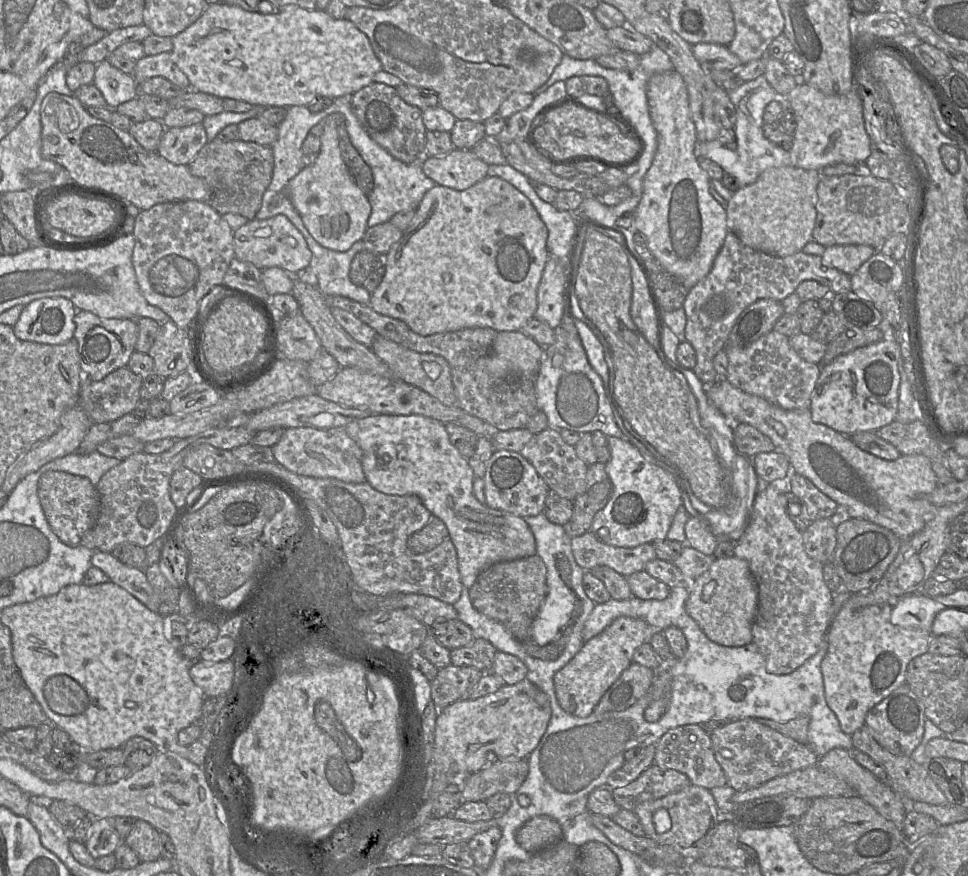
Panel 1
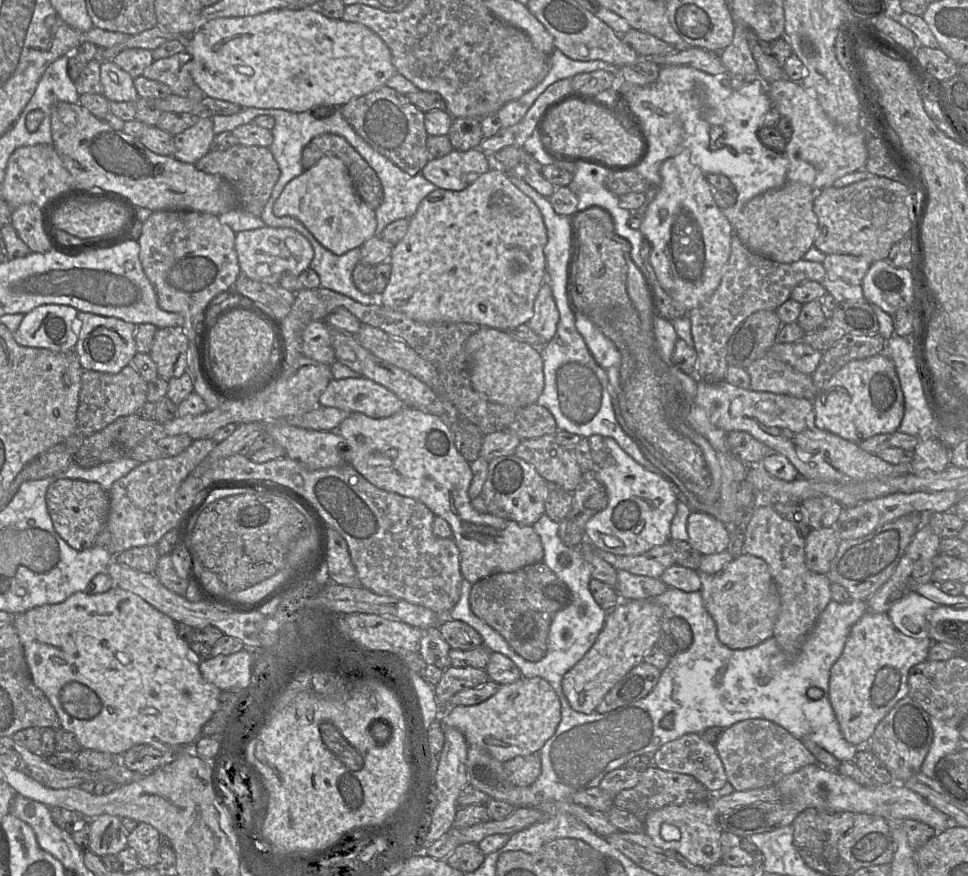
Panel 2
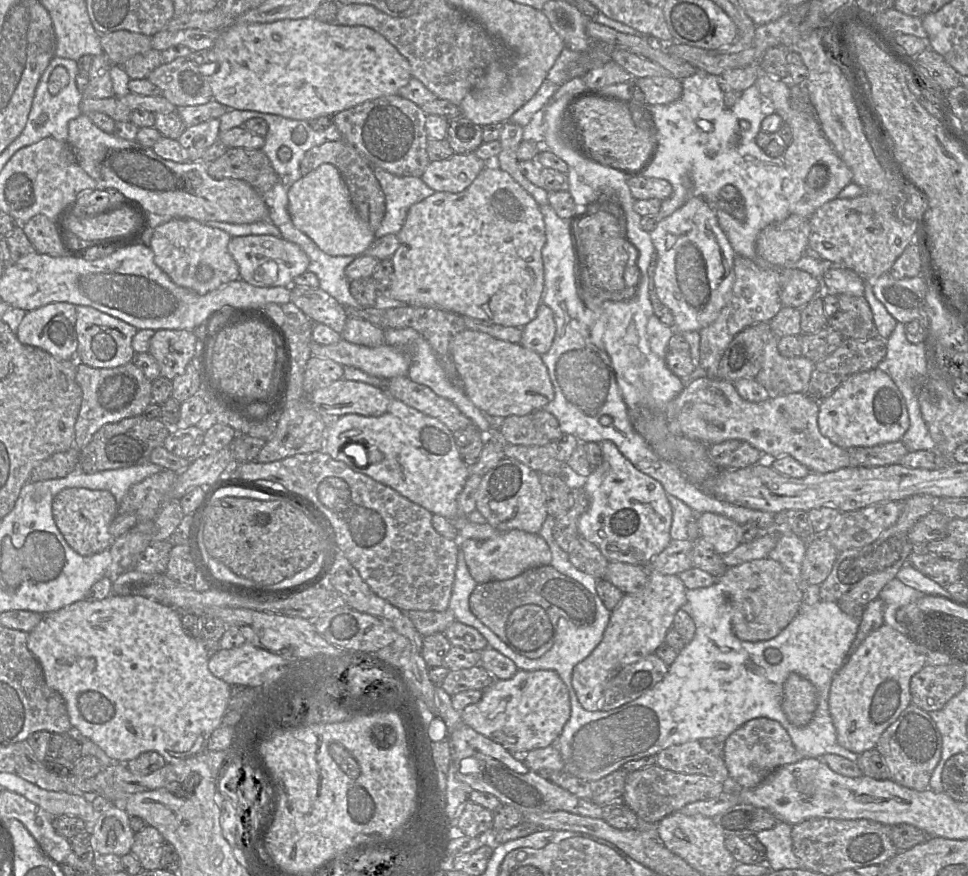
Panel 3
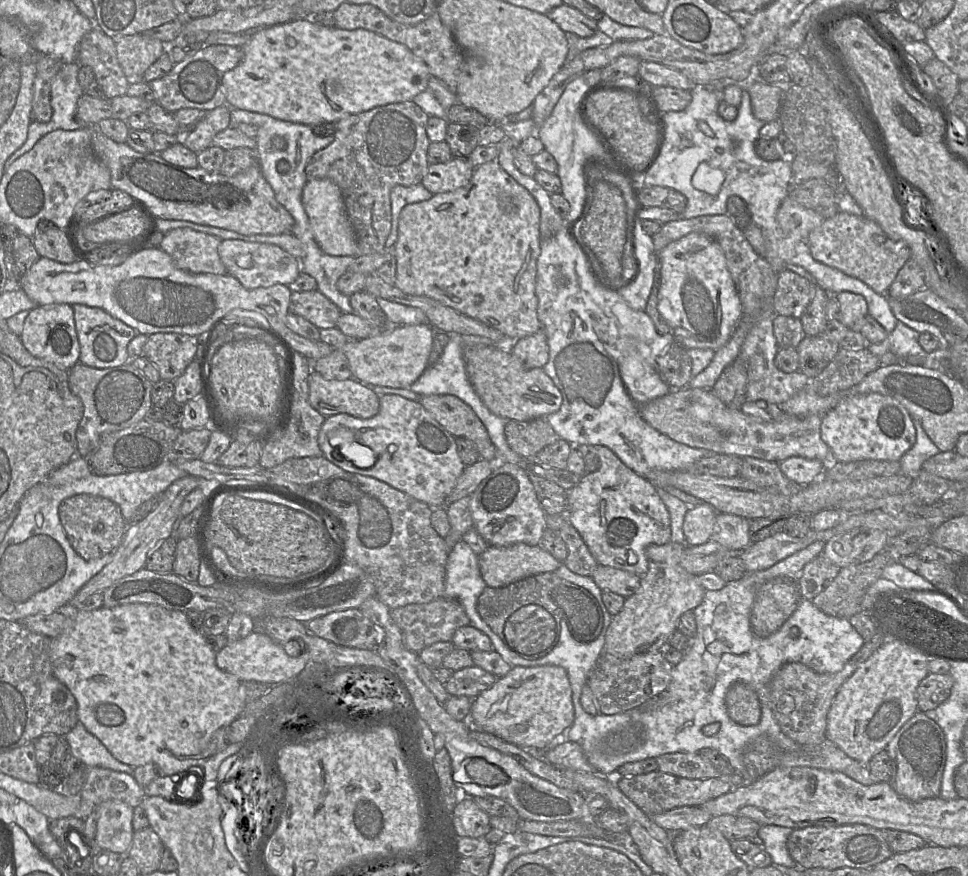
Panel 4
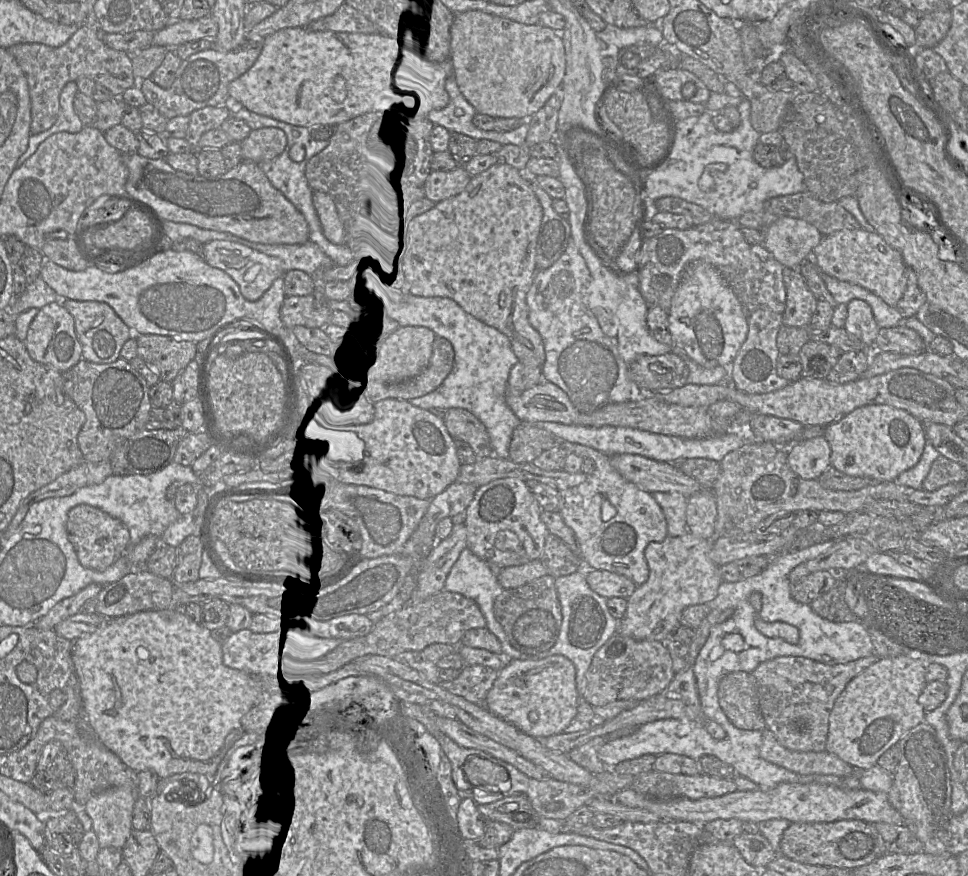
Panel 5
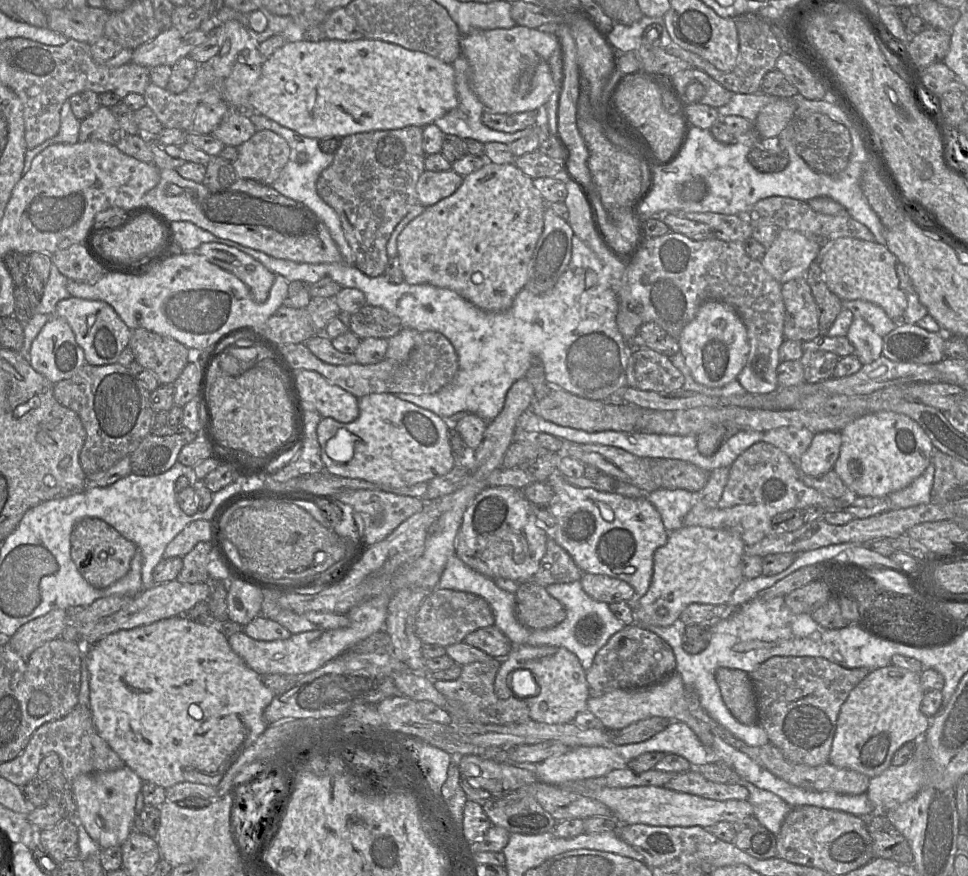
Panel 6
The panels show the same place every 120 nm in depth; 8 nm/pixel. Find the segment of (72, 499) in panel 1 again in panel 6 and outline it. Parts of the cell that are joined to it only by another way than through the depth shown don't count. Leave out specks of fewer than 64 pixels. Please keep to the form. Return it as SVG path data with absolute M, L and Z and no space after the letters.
M98 518L78 521L70 535L71 558L83 578L93 587L106 588L124 577L136 552L136 546L117 530Z

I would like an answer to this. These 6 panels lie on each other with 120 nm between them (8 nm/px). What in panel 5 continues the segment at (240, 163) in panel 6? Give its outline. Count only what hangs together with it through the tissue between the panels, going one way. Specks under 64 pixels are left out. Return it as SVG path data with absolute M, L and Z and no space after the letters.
M261 128L252 130L240 144L244 161L263 164L280 156L287 143L287 136L281 129Z

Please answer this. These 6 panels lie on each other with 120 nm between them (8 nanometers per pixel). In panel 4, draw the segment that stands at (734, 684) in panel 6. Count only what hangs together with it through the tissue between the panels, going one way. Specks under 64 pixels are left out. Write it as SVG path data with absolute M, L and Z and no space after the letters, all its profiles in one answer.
M743 682L734 683L726 693L725 706L729 717L741 726L757 725L761 707L756 692Z

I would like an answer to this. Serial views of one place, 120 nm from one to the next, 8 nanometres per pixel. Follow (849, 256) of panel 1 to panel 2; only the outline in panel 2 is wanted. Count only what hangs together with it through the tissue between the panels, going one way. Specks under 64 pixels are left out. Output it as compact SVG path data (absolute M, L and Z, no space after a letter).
M828 254L823 266L830 278L837 278L851 285L861 285L870 263L864 258L848 254Z

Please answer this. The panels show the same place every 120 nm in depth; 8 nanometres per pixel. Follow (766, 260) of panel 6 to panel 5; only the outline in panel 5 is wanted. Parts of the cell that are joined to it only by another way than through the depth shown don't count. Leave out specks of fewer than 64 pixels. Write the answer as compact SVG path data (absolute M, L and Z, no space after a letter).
M780 217L765 229L763 245L785 268L797 269L811 257L822 237L815 226L804 220Z

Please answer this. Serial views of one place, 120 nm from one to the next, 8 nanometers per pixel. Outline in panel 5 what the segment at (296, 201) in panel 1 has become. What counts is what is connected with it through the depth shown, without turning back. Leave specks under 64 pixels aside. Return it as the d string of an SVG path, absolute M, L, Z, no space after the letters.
M314 191L313 204L327 240L335 245L345 245L344 227L332 198L326 193Z

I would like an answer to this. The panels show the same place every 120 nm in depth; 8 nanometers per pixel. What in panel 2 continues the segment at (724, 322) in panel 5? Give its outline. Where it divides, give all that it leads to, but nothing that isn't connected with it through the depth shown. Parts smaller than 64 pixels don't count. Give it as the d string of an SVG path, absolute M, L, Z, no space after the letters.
M684 149L662 163L661 185L639 227L651 245L650 263L659 284L687 312L702 305L719 287L734 234L714 200L706 175L691 163L690 154Z

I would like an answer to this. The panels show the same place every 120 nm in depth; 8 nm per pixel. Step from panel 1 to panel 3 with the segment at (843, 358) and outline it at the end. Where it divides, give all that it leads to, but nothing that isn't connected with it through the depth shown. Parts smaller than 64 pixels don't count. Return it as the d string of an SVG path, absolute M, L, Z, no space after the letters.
M879 367L851 375L818 404L820 433L846 450L900 441L910 424L901 391L889 374Z

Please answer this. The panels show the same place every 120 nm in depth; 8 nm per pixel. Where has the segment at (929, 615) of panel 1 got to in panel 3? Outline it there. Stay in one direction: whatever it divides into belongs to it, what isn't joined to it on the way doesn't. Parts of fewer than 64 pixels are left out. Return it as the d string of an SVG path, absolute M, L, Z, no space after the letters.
M897 578L891 580L879 593L879 598L884 602L884 623L906 635L906 627L897 620L897 611L924 595Z

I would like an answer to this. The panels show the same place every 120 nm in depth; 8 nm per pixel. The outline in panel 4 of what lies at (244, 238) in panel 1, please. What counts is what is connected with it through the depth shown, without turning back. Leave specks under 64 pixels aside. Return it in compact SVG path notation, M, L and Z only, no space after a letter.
M222 240L218 254L227 274L238 279L247 289L267 288L276 284L289 285L301 273L300 260L277 245L246 242L242 240Z

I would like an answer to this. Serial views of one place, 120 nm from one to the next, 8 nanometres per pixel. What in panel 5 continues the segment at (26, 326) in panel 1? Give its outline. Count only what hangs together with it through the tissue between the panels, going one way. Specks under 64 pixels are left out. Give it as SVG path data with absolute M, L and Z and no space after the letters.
M61 301L39 309L28 328L24 344L35 362L50 366L61 373L68 371L82 359L82 346L77 338L74 318Z

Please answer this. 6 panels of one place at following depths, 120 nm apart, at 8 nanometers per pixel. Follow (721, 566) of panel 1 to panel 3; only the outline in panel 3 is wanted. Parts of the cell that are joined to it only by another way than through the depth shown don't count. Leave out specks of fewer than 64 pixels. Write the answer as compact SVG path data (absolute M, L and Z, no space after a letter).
M766 557L728 567L716 583L726 594L731 604L731 627L736 637L743 641L757 642L774 638L796 616L802 607L802 591L790 573L777 561Z

